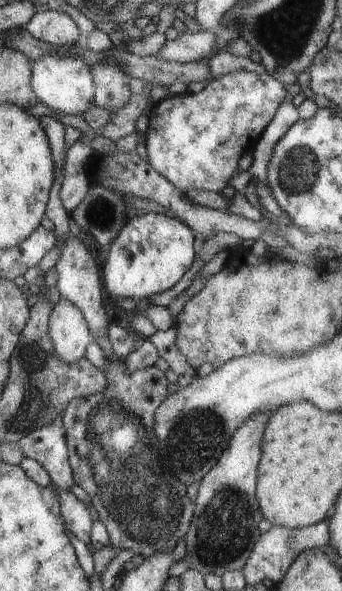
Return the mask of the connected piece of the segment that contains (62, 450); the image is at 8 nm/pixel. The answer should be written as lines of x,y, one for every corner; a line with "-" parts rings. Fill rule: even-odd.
62,414
53,422
30,432
16,444
24,457
36,460
48,472
56,488
71,491
75,483

